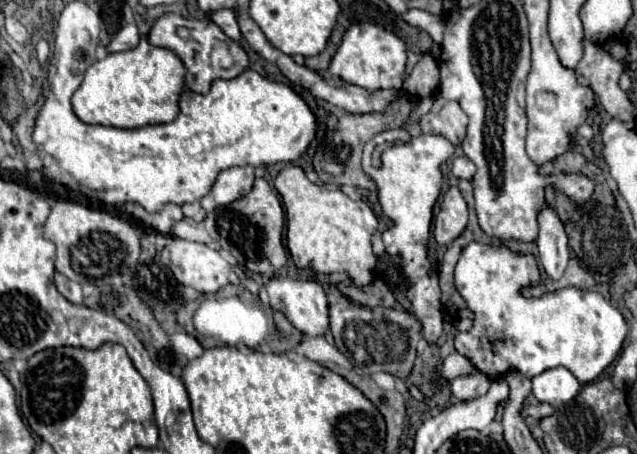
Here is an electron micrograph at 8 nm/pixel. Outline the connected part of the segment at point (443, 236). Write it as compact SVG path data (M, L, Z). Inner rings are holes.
M451 186L441 200L441 210L435 218L435 240L443 246L451 244L467 226L467 202L457 186Z

